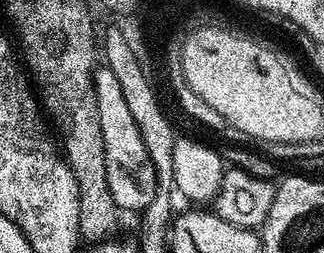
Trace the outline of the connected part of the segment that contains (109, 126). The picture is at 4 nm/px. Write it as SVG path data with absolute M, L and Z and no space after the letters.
M107 66L97 67L92 81L98 102L98 114L102 122L102 138L106 146L106 182L110 182L110 194L114 194L116 207L125 213L139 213L150 205L156 188L155 166L143 145L142 134L135 125L134 117L126 106L121 83Z

